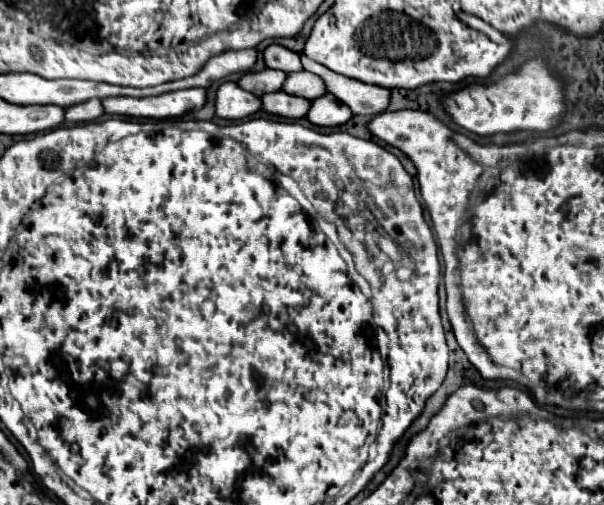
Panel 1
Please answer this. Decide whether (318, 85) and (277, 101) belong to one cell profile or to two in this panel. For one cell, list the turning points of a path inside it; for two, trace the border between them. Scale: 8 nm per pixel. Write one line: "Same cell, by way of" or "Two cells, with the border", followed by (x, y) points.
Two cells, with the border (280, 91), (287, 92), (288, 94), (293, 94), (294, 96), (299, 96), (300, 98), (305, 98), (306, 100), (310, 101)

